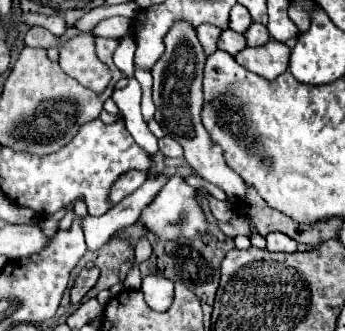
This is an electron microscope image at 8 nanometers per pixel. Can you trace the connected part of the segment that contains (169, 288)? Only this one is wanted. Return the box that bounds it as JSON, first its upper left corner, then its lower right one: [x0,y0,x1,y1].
[142,276,174,312]

